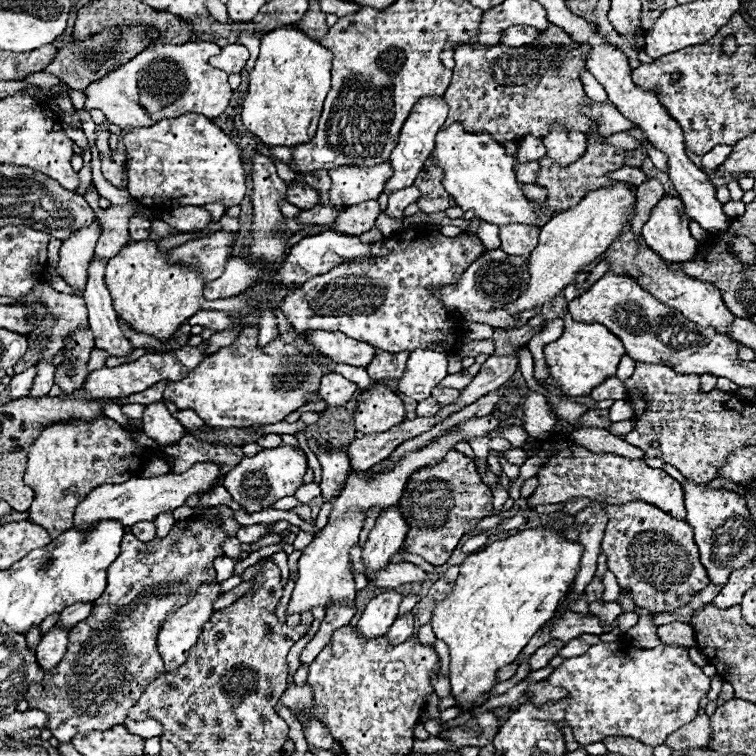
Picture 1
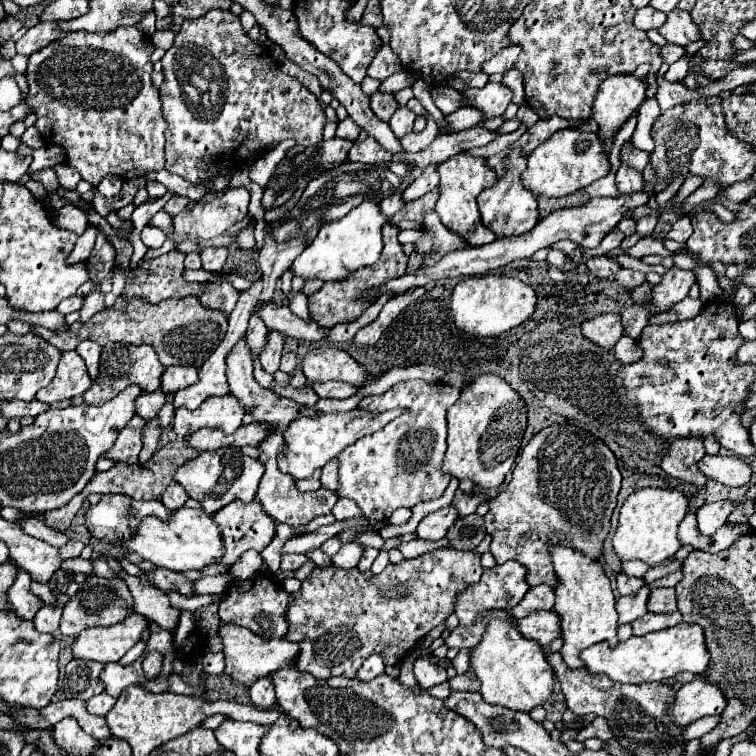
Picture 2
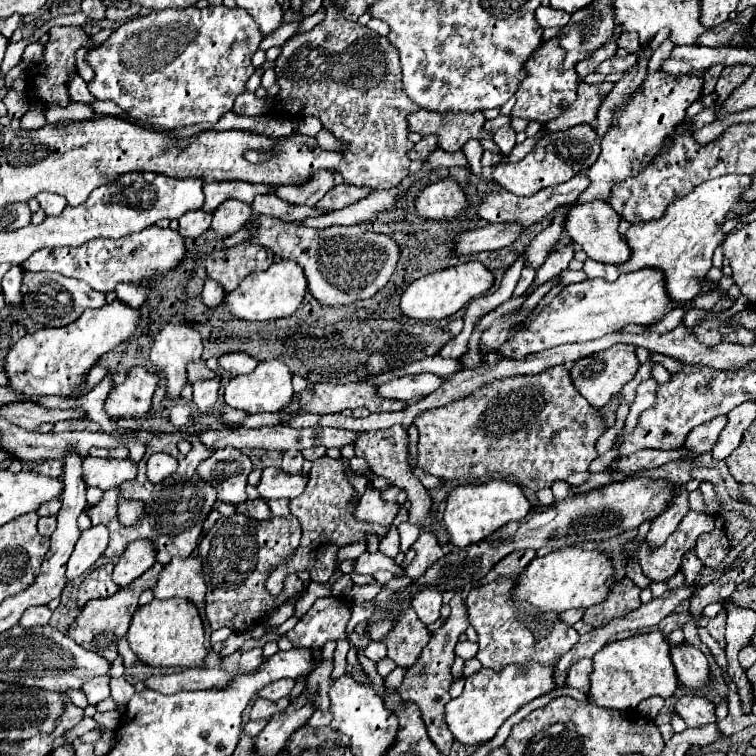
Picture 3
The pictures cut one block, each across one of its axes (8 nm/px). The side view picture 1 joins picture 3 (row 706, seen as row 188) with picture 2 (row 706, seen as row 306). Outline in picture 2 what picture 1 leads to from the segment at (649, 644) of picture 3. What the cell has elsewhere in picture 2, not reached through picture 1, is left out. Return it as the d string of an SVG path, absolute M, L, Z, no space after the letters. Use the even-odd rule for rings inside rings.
M492 620L486 624L480 642L470 650L470 668L480 684L478 692L490 704L528 712L534 706L542 706L552 696L554 672L546 660L544 648L524 638L508 620Z

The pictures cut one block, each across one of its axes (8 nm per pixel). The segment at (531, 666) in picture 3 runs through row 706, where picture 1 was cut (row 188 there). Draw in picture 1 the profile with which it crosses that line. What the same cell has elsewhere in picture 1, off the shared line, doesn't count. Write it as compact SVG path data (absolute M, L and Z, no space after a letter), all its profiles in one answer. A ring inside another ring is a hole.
M458 122L440 128L430 160L434 166L442 168L442 184L456 200L456 206L460 206L464 212L474 210L478 218L498 226L504 226L508 222L534 224L540 218L536 204L522 194L522 184L516 182L512 168L514 156L508 156L504 148L492 140L490 134L466 132Z

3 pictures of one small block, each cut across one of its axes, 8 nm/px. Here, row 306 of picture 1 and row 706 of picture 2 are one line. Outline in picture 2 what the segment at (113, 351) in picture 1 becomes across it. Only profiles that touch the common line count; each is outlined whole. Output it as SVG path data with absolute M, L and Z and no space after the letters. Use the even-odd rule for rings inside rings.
M102 692L102 694L98 694L98 696L88 700L88 712L96 714L96 716L106 716L112 710L114 704L116 704L116 698L112 698L110 694Z

